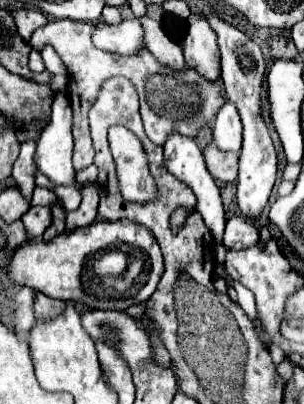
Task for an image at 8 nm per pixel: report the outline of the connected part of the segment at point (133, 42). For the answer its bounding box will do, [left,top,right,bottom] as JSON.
[93,19,145,55]

